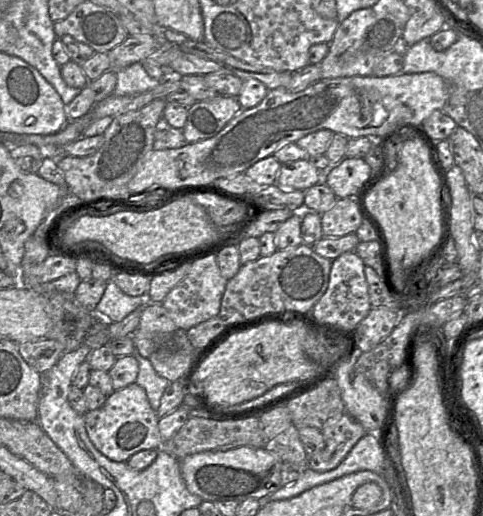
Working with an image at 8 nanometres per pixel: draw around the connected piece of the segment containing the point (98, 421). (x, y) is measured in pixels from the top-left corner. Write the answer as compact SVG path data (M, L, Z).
M132 383L108 396L99 408L84 414L85 428L95 448L115 462L127 462L141 450L159 450L163 439L158 430L159 418L151 408L145 390Z

